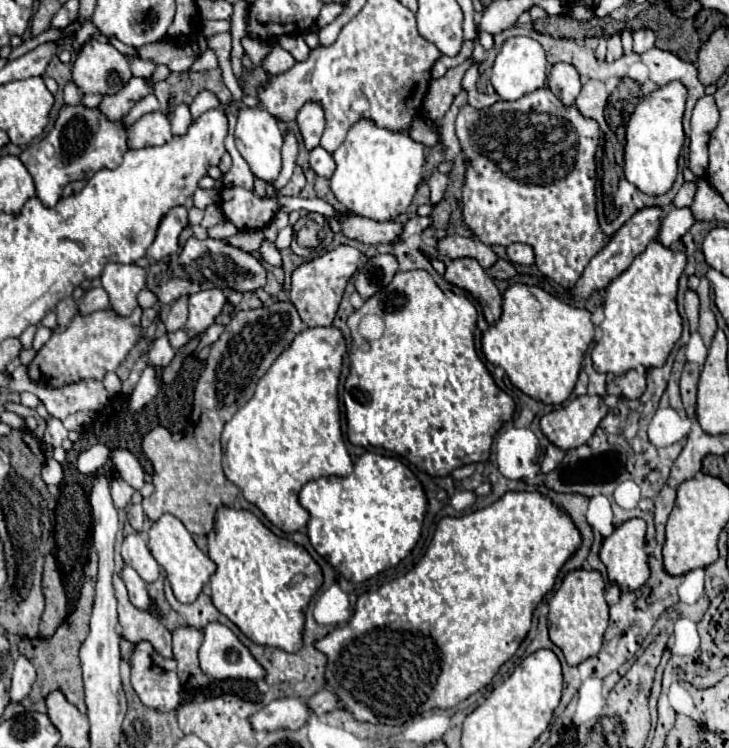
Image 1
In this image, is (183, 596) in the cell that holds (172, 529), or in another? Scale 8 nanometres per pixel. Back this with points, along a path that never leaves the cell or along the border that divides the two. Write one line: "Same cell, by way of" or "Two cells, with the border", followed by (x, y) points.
Same cell, by way of (183, 540)

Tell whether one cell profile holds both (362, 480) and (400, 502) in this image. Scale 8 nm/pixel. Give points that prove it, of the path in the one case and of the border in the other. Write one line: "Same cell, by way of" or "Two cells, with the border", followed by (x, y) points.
Same cell, by way of (366, 491), (379, 495)

